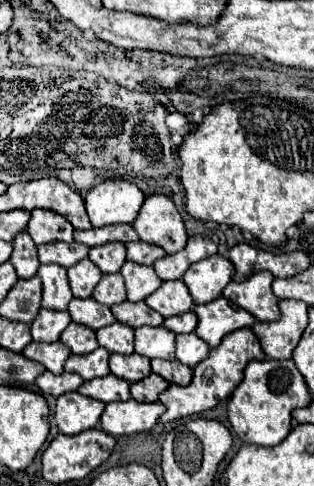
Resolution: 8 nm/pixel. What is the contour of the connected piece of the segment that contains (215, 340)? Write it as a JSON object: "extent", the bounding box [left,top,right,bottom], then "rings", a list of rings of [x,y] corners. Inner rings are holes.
{"extent":[194,297,256,347],"rings":[[[218,297],[216,301],[206,305],[196,305],[194,313],[198,315],[196,335],[210,347],[220,345],[224,335],[244,327],[252,327],[256,323],[256,319],[248,311],[232,305],[224,297]]]}

